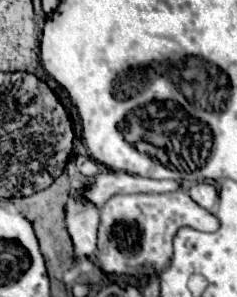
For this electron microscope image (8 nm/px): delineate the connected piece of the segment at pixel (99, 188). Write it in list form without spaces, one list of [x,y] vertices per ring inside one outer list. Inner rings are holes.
[[[105,171],[95,177],[93,187],[85,189],[85,195],[91,203],[103,205],[109,197],[119,193],[169,193],[179,189],[179,181],[155,181],[125,171]]]

